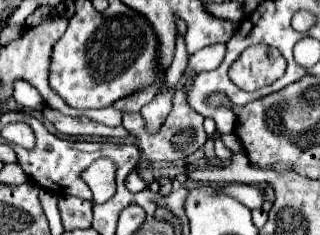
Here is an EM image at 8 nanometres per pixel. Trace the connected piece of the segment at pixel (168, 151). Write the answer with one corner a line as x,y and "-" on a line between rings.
188,77
186,85
184,85
180,91
176,91
176,95
174,95
174,107
172,107
168,119
164,121
164,127
162,127
156,135
148,135
148,133
144,131
144,121
142,121
142,115
140,115
140,113
128,113
128,111
124,113
122,125
124,125
134,137
138,137
138,141
140,141
142,161
138,163
138,167
148,167
146,161
180,161
180,159
186,159
188,155
192,155
196,149
200,149
200,147
206,143
208,135
206,135
206,131
204,131
204,127
202,127
204,117
202,117
200,113
196,113
196,111
190,107
190,103
188,103
188,87
192,85
192,79
194,79
194,77

